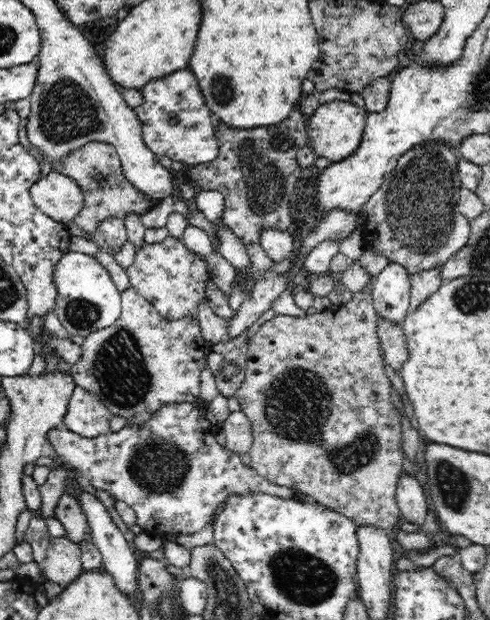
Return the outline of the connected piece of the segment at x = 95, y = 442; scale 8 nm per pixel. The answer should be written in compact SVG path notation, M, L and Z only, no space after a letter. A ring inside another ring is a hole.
M198 397L196 402L171 402L159 411L141 415L141 424L127 424L118 432L110 431L96 438L85 438L62 426L55 428L48 437L61 462L73 465L86 484L102 490L117 501L125 502L136 513L137 526L163 540L175 541L179 533L191 536L214 524L217 512L231 494L263 492L294 499L295 490L267 480L251 465L243 463L239 453L217 442L216 437L222 426L210 420L207 410L204 401Z

